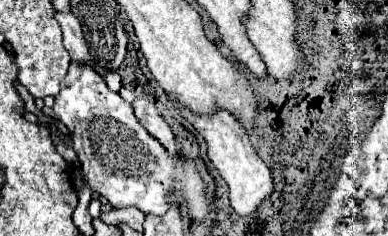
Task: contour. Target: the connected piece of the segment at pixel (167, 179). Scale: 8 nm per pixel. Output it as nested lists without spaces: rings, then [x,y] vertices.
[[[71,60],[67,76],[61,82],[61,92],[55,96],[53,112],[71,132],[73,150],[79,156],[87,184],[99,196],[105,196],[113,208],[135,206],[145,214],[161,214],[167,208],[165,192],[173,188],[187,218],[207,218],[209,204],[205,200],[205,184],[195,164],[181,156],[173,160],[165,148],[141,128],[131,106],[117,92],[111,92],[103,76],[89,64]]]

